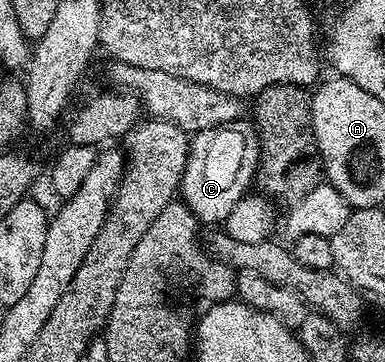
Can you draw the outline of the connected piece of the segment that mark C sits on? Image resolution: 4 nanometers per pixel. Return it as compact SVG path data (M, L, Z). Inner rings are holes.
M238 119L226 125L211 127L192 134L187 155L187 167L183 171L179 197L185 202L185 206L197 216L197 220L202 226L220 226L227 219L227 215L231 215L231 211L235 211L235 205L241 198L246 196L248 185L254 184L257 165L261 162L261 141L257 138L256 128L248 120L246 121Z

